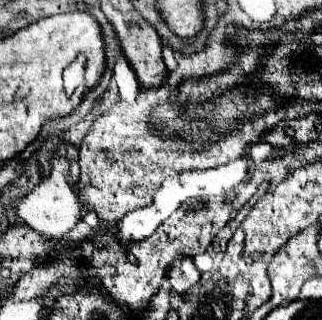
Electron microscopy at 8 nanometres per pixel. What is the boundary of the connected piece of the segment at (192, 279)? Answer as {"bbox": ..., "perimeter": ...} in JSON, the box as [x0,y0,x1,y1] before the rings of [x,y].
{"bbox":[168,259,200,295],"perimeter":[[[184,259],[182,265],[174,267],[168,271],[168,279],[172,283],[172,289],[180,295],[184,295],[186,291],[190,291],[198,281],[200,281],[200,273],[194,267],[192,259]]]}

